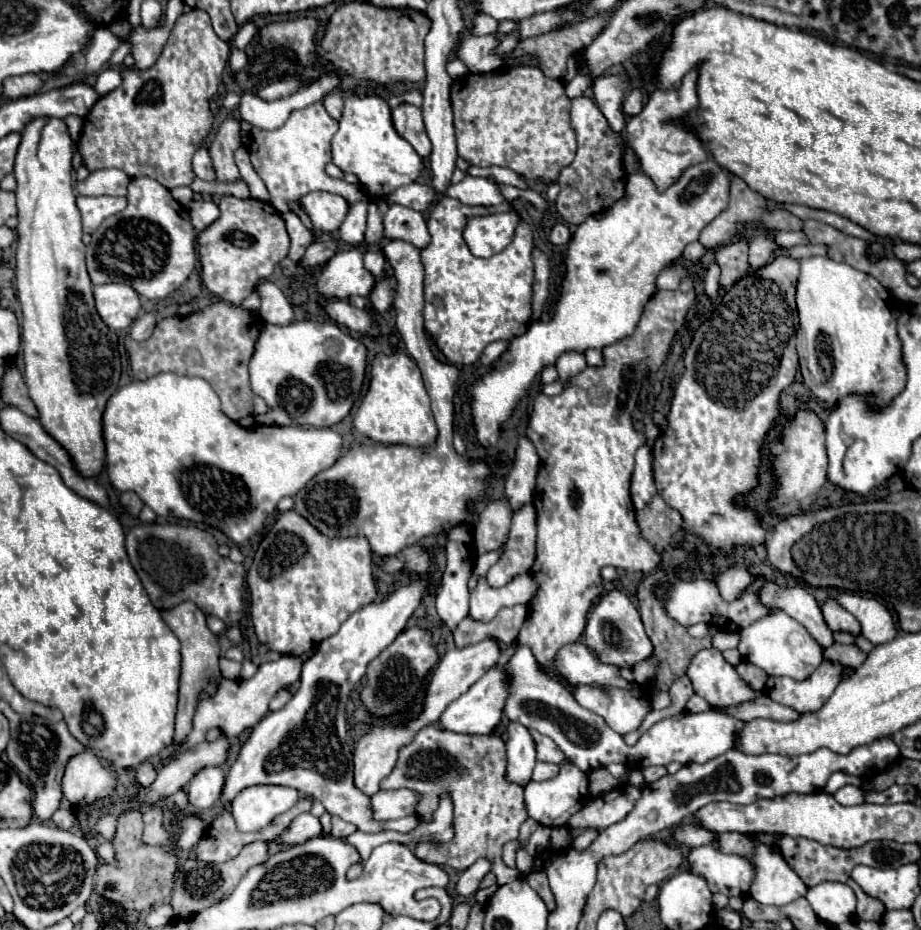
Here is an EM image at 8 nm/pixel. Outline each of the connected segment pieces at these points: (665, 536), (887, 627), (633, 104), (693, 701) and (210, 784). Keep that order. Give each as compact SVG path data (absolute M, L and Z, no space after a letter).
M655 495L647 509L637 511L637 523L643 537L661 553L663 547L671 541L673 533L681 529L683 519L679 511L675 511L659 495Z
M849 591L841 593L837 599L849 613L853 613L859 619L863 627L861 635L867 637L873 645L883 645L895 639L897 627L891 611L883 603L879 603L873 597L865 597Z
M639 89L631 91L631 95L629 95L629 97L627 97L627 101L623 103L625 113L627 113L627 115L637 115L637 113L641 111L641 99L643 99L643 95L641 95L641 91L639 91Z
M691 695L689 697L689 701L687 701L687 707L685 707L689 713L701 713L701 711L709 711L711 709L711 705L703 699L703 697L699 697L699 695Z
M221 767L201 769L189 783L189 789L187 789L189 803L199 811L209 809L213 803L217 803L223 789L223 781L225 781L225 773Z

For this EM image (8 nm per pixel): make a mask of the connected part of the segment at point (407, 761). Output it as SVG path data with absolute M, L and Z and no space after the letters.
M427 725L417 733L413 743L399 751L397 765L391 775L383 779L381 789L415 791L419 795L419 819L431 819L443 791L451 795L455 835L449 843L415 843L415 855L419 859L457 871L465 871L477 859L487 859L491 863L491 873L497 877L497 885L511 883L519 877L519 871L509 869L501 861L501 849L507 841L519 837L519 827L527 819L527 809L523 803L523 785L507 779L507 749L499 735L459 735L437 725Z

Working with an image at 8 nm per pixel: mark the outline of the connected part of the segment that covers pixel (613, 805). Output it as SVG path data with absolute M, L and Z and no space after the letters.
M635 785L617 787L607 795L599 795L595 801L585 803L583 809L569 819L567 827L571 831L589 829L589 827L603 831L609 825L623 821L631 813L631 807L635 807L635 799L639 799L639 795L641 789Z

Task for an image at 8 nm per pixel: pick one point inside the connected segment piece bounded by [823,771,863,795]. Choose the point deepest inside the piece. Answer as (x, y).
(837, 780)

